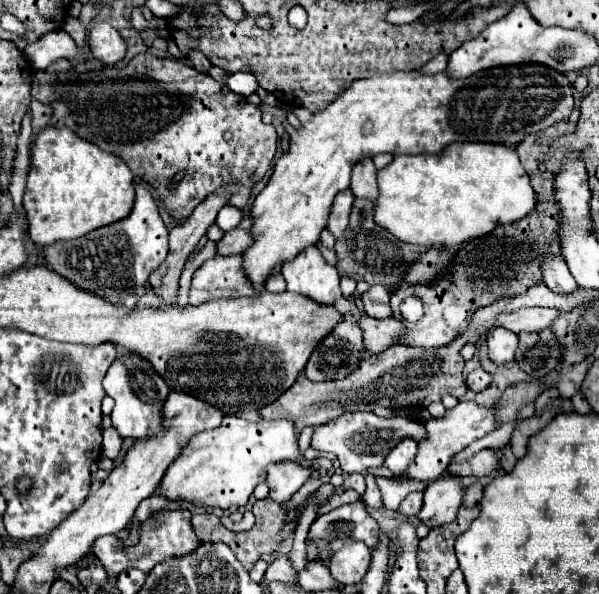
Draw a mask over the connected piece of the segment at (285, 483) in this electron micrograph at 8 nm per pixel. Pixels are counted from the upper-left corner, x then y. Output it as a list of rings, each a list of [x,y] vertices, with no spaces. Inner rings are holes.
[[[276,463],[270,465],[266,483],[270,487],[270,497],[278,503],[288,501],[310,477],[312,469],[300,467],[296,463]]]

